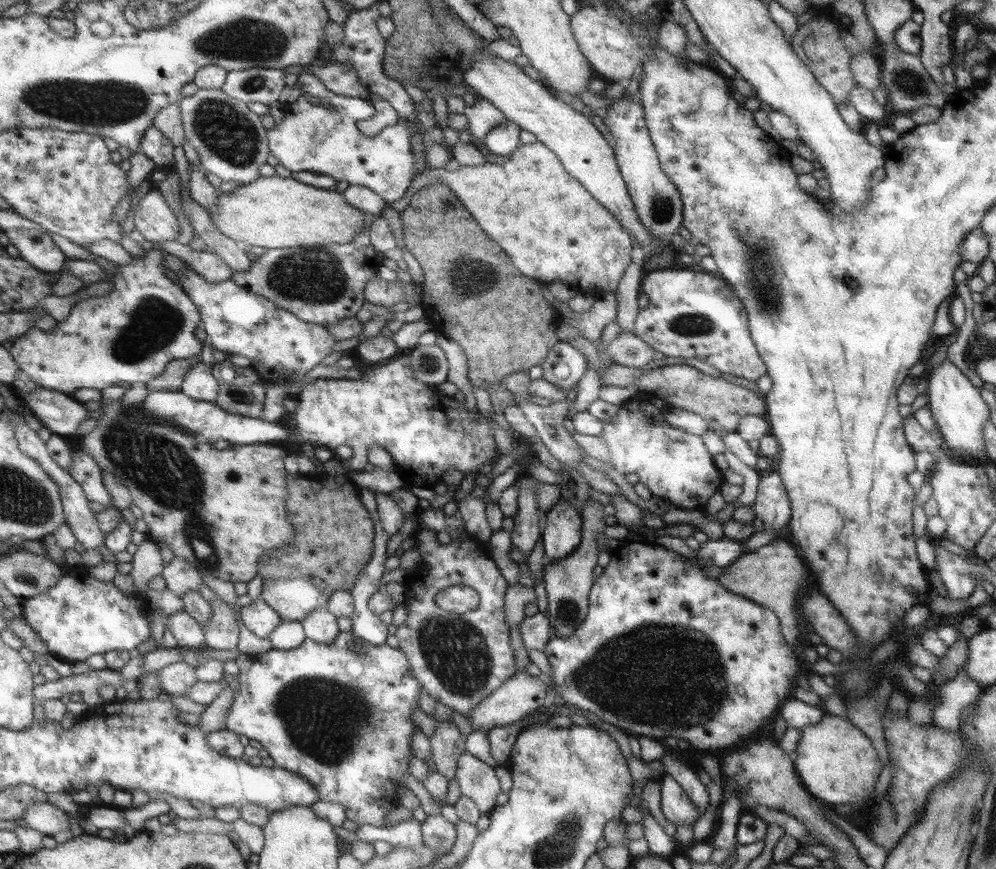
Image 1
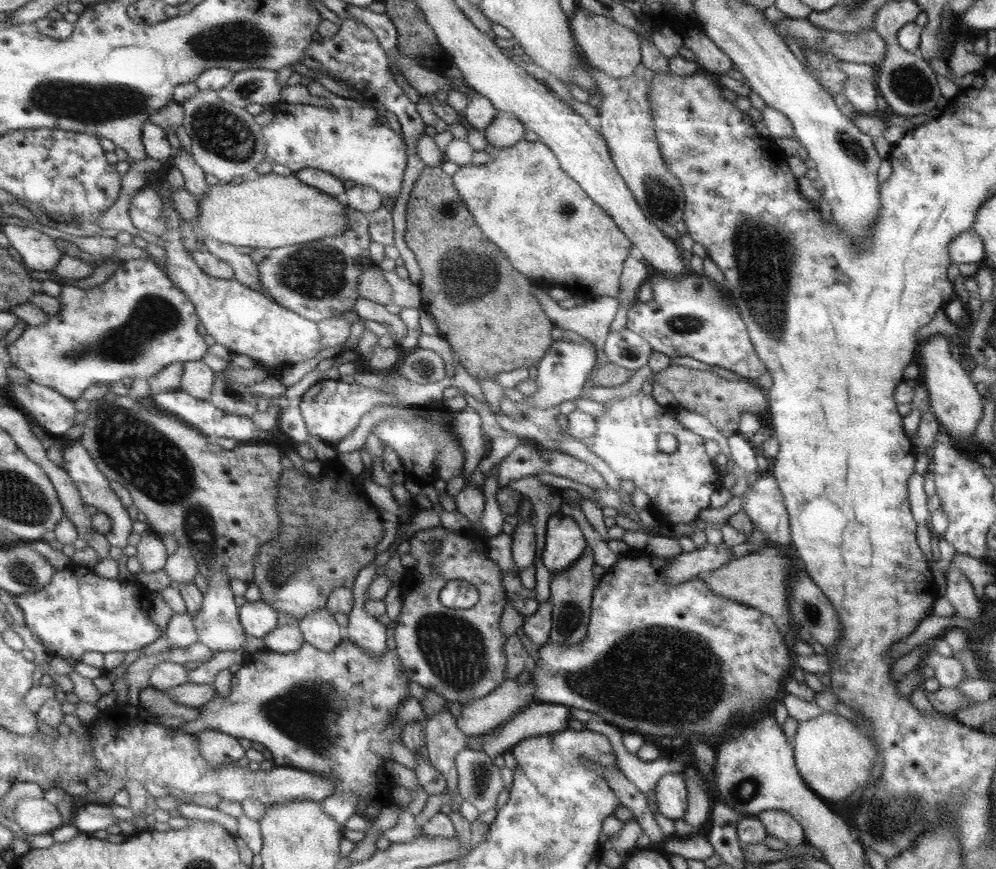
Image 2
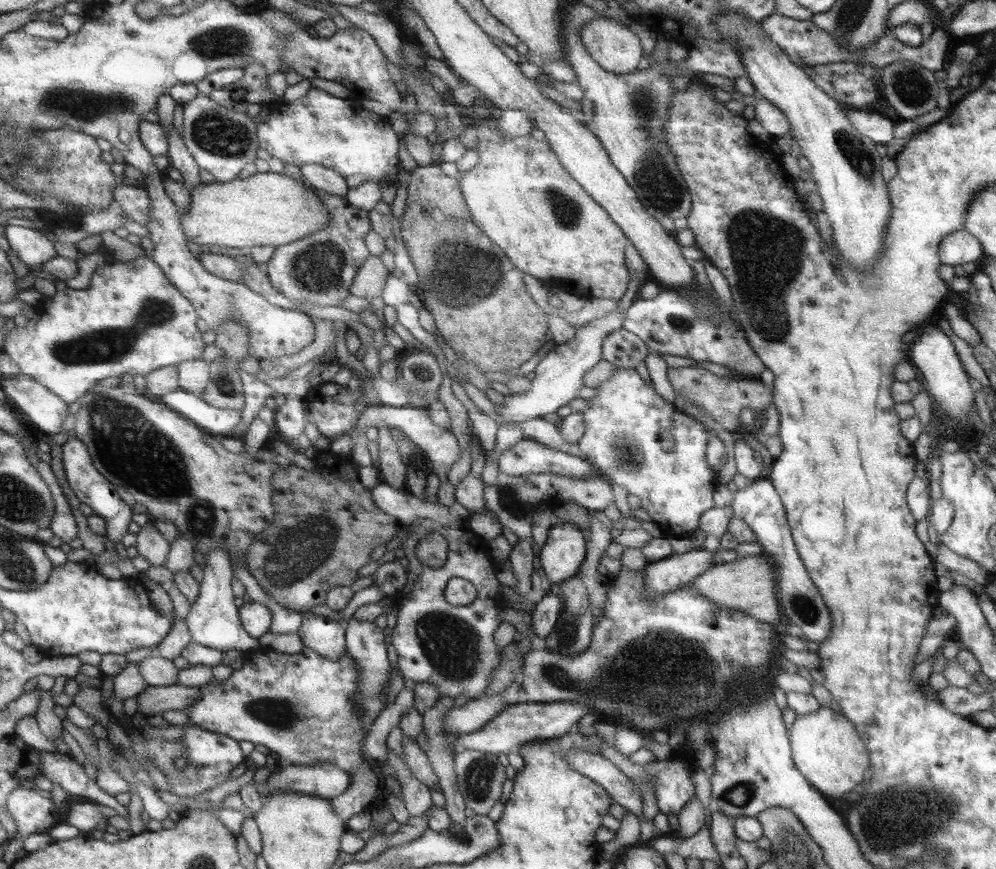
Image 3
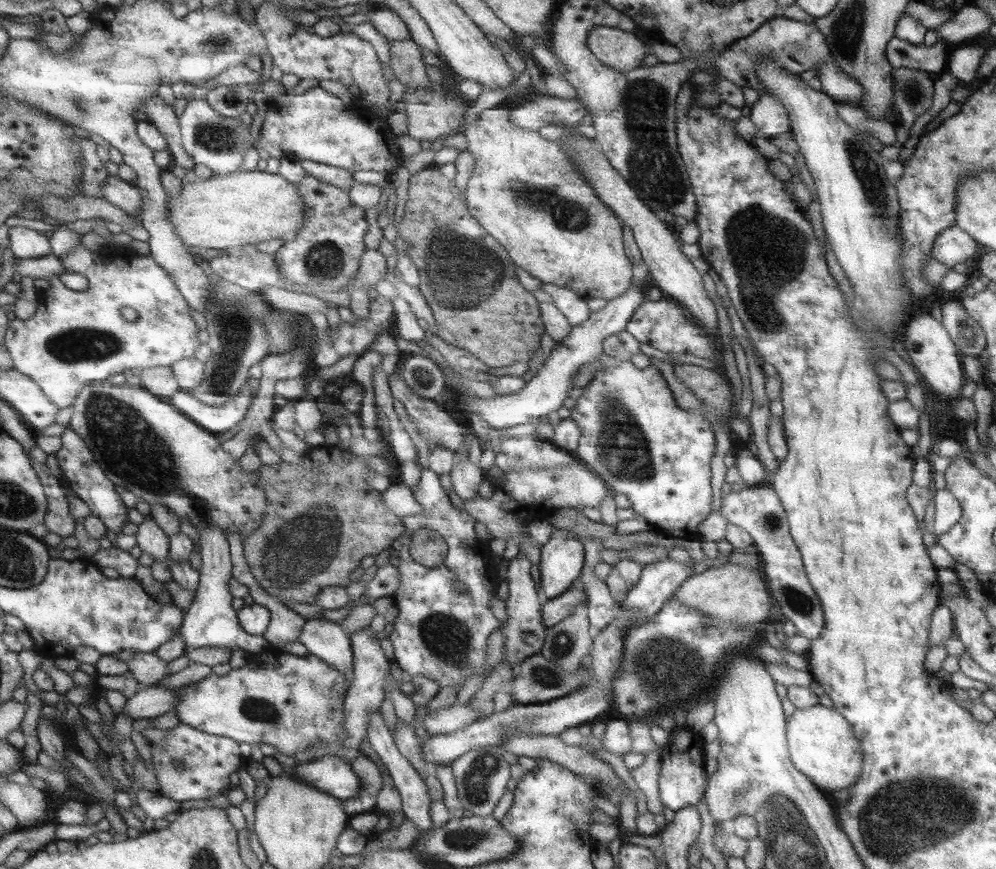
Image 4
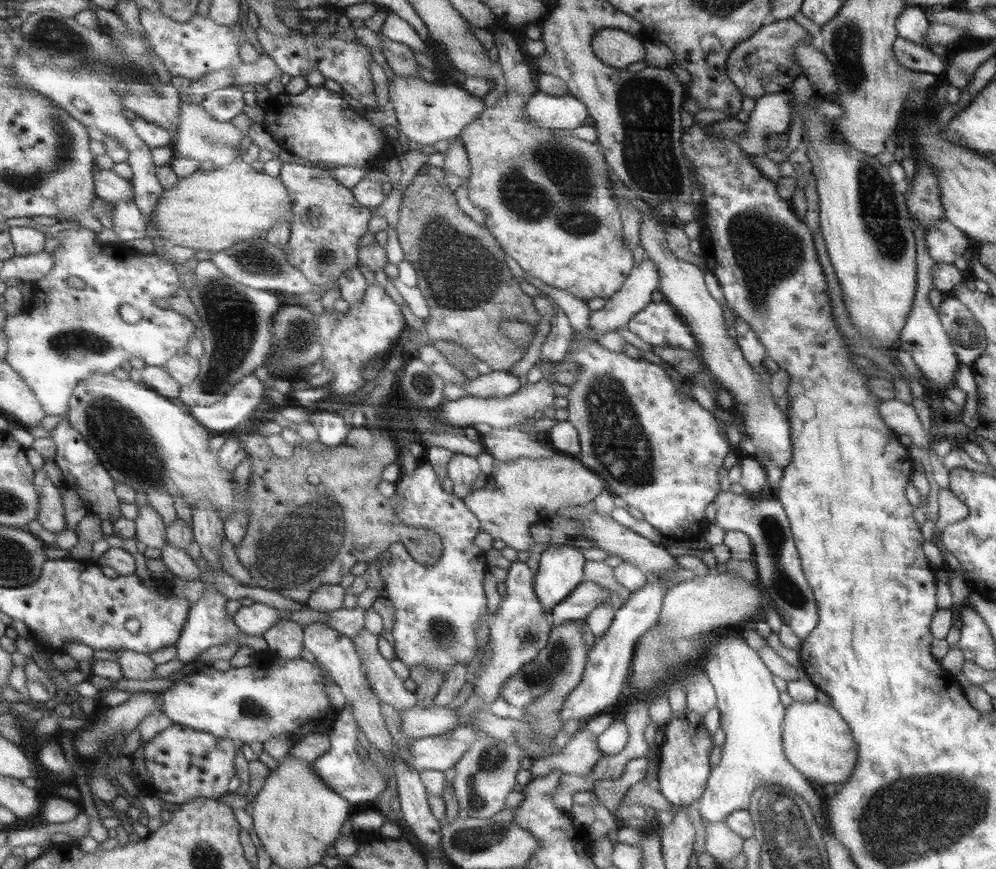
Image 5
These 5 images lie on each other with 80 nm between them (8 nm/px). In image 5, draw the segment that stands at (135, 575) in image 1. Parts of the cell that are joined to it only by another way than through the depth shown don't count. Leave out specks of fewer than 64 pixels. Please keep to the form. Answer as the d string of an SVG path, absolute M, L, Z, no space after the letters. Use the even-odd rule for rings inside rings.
M146 500L146 505L138 509L137 517L133 520L136 528L136 539L147 548L161 550L166 544L166 526L160 516L152 510Z

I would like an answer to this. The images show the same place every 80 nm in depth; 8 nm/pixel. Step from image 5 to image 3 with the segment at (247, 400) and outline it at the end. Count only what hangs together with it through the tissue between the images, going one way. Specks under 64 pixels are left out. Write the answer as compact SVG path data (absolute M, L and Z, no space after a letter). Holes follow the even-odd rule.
M180 389L173 390L169 394L161 394L161 398L155 399L159 400L167 408L180 414L183 418L190 420L197 428L201 429L201 432L206 432L218 438L221 436L233 437L234 435L241 435L233 432L233 428L241 422L241 416L237 410L215 408L203 401L201 397L193 396Z

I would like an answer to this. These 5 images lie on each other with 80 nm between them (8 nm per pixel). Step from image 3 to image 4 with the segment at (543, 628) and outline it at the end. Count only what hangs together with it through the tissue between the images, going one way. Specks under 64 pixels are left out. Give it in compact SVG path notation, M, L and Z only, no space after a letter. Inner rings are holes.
M583 588L567 590L561 592L557 598L551 598L541 604L541 623L546 629L551 629L557 622L560 622L573 614L573 610L577 610L577 606L587 604Z

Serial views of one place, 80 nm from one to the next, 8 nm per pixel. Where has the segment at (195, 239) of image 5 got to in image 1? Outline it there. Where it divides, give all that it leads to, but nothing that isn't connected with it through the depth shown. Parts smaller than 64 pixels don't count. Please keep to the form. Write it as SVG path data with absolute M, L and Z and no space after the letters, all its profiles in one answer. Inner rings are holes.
M259 176L231 193L219 192L218 207L209 212L218 231L229 240L262 249L347 244L369 225L369 214L351 206L341 194L297 182L293 178Z

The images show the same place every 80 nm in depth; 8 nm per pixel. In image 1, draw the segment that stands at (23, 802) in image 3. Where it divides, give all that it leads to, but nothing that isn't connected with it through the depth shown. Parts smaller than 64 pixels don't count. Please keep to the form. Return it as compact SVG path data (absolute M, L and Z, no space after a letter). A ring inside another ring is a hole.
M35 802L25 809L22 818L25 826L41 832L45 836L53 836L56 832L69 830L66 812L46 802Z

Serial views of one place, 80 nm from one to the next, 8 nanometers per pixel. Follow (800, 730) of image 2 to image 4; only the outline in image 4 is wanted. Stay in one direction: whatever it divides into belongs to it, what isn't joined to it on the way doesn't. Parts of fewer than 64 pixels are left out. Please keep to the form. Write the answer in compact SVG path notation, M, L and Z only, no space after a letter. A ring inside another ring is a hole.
M816 704L807 710L794 709L791 717L786 718L786 741L789 751L790 761L793 766L802 772L818 789L825 790L843 790L847 786L853 785L861 774L862 767L862 748L860 742L851 730L849 722L841 717L841 714L834 708L827 708Z

